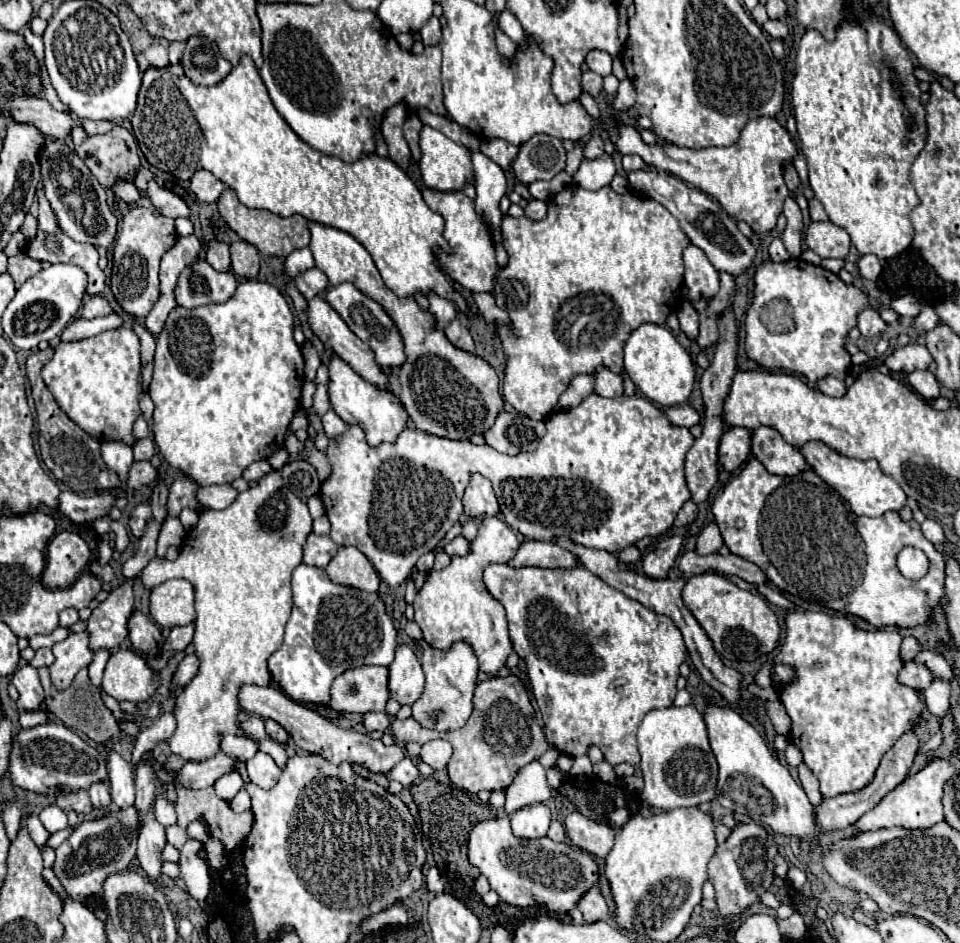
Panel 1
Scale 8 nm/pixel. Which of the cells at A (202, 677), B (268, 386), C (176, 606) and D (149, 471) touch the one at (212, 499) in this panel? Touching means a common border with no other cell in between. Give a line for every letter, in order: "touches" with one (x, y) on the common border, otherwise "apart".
A: touches (223, 508)
B: touches (215, 484)
C: apart
D: apart

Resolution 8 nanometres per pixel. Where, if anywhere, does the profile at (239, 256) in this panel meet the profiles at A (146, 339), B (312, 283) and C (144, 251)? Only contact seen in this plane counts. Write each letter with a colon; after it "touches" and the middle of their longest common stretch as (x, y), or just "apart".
A: apart
B: apart
C: apart

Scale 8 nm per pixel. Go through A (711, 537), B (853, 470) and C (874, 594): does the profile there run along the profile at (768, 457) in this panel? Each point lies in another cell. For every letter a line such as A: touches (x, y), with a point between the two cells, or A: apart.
A: apart
B: touches (804, 457)
C: touches (776, 474)

